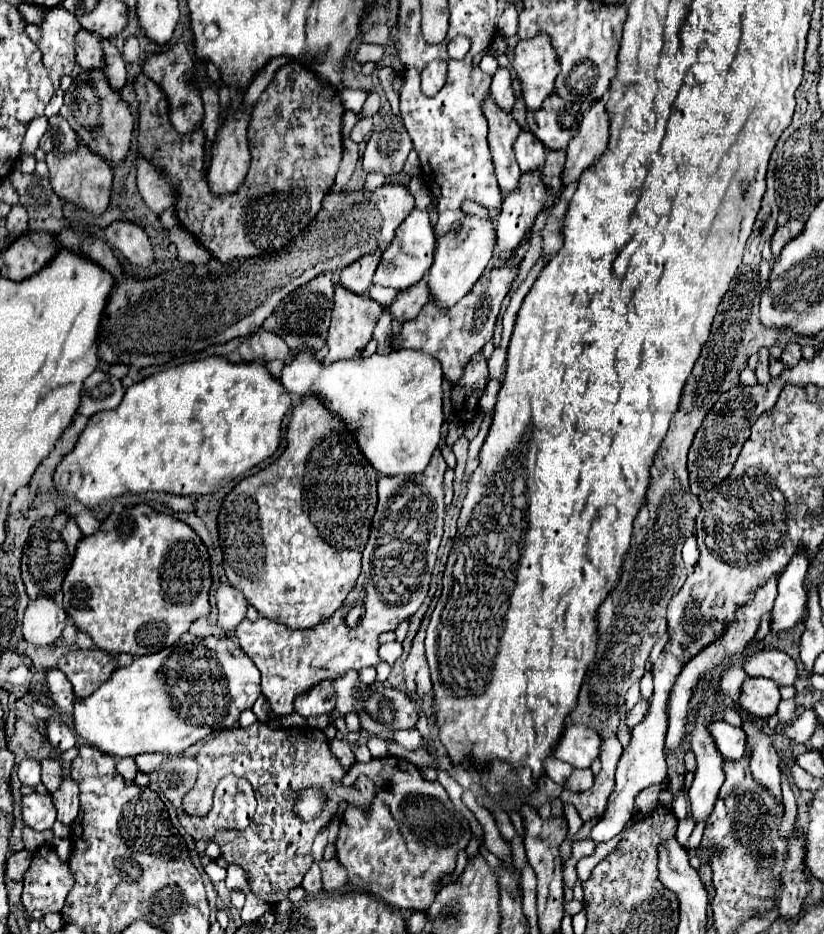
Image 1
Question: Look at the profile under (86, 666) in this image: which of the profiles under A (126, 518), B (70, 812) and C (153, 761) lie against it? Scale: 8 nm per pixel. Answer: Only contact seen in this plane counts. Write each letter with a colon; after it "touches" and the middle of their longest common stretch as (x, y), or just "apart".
A: touches (104, 651)
B: apart
C: apart

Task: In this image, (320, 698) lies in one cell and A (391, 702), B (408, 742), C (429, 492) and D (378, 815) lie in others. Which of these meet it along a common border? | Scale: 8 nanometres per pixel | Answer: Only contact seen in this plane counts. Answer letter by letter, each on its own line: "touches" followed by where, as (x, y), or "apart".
A: touches (333, 696)
B: apart
C: touches (306, 690)
D: apart

